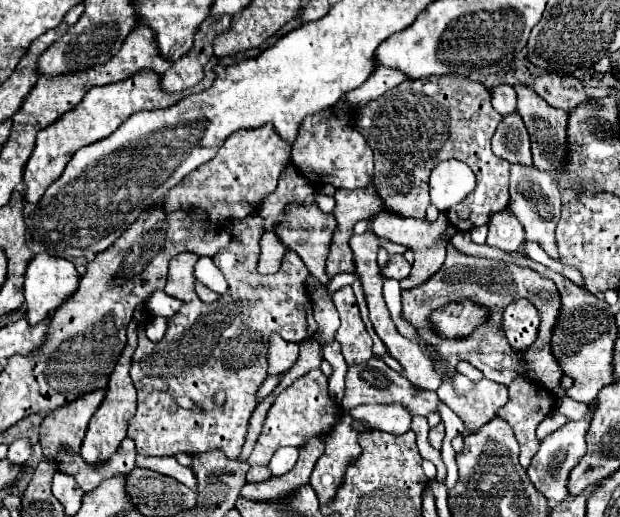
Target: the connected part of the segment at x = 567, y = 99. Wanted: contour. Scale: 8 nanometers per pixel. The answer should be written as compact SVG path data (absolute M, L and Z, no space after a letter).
M558 72L542 74L534 80L532 88L550 106L566 110L566 112L570 112L572 108L576 108L580 102L586 100L582 82L568 74L558 74Z

